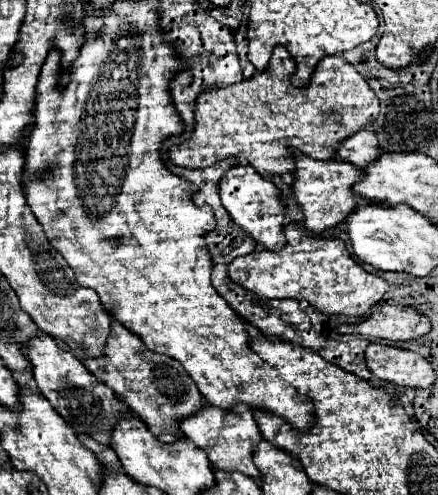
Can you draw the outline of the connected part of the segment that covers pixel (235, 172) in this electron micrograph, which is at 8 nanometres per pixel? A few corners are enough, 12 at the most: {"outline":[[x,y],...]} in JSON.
{"outline":[[251,165],[229,169],[219,195],[265,249],[287,245],[281,191]]}

